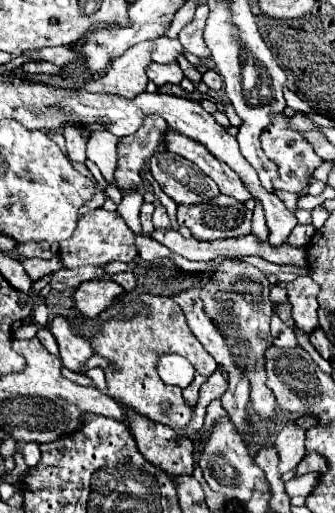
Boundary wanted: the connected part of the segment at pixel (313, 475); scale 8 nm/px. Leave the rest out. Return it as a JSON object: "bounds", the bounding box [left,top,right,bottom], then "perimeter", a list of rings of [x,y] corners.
{"bounds":[286,472,318,496],"perimeter":[[[308,472],[304,476],[296,476],[290,482],[286,482],[288,496],[296,496],[296,492],[312,492],[312,488],[318,482],[318,472]]]}

